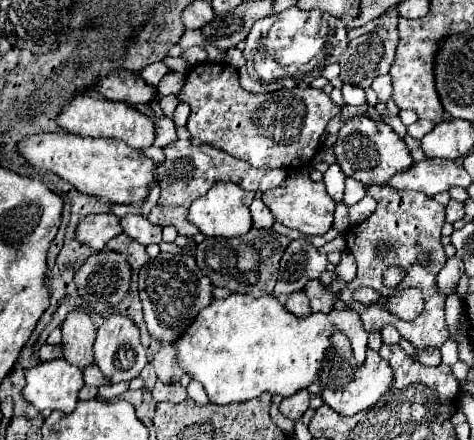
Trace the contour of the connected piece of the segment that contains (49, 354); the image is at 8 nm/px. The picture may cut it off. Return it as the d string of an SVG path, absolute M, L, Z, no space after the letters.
M42 345L40 347L40 361L52 361L62 357L62 347L60 345Z

